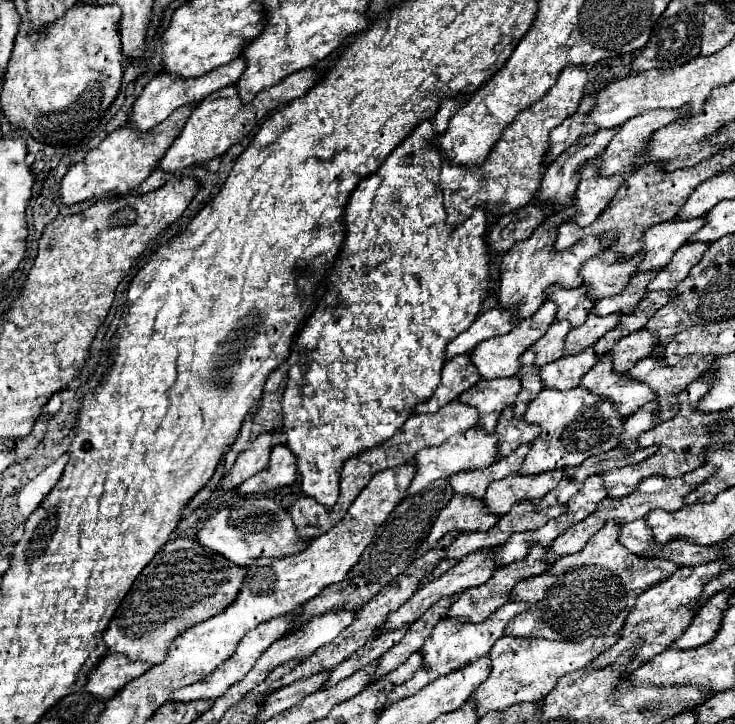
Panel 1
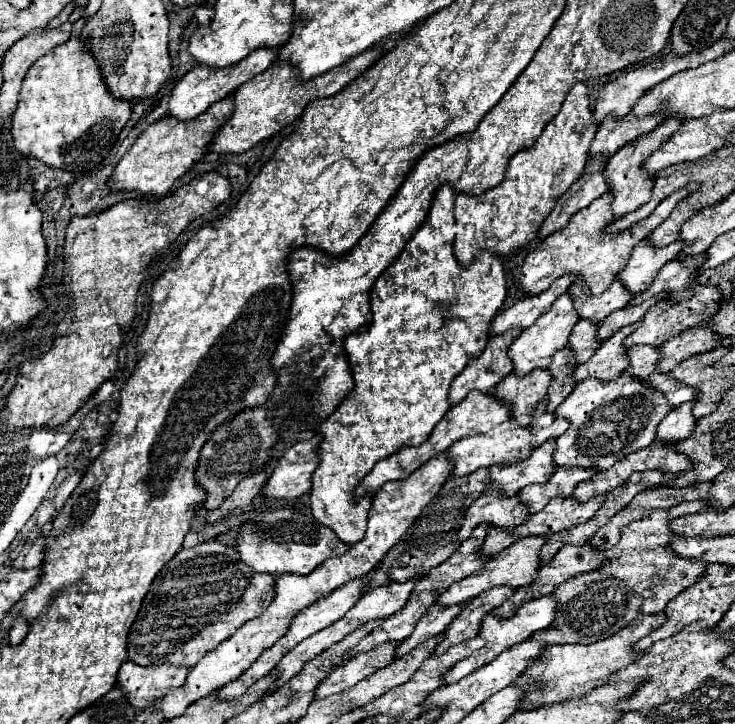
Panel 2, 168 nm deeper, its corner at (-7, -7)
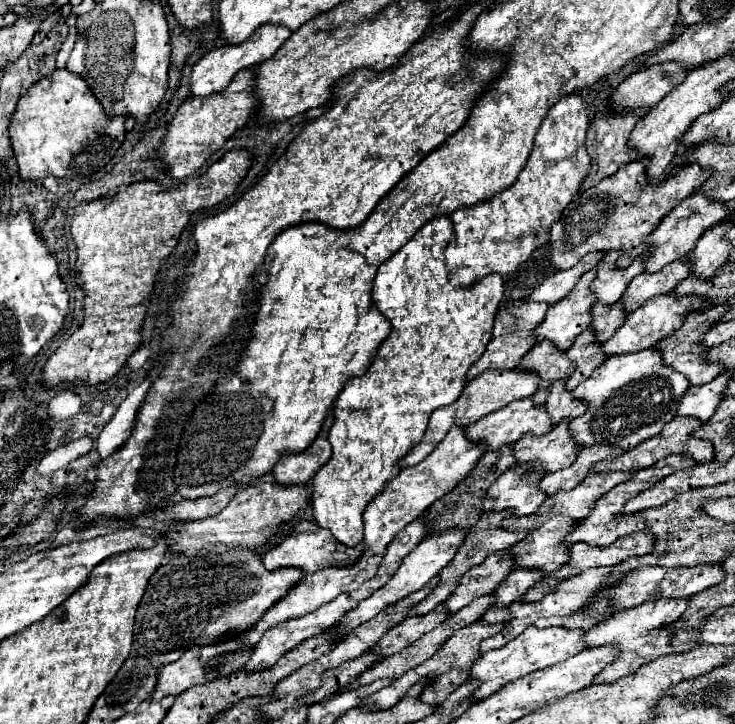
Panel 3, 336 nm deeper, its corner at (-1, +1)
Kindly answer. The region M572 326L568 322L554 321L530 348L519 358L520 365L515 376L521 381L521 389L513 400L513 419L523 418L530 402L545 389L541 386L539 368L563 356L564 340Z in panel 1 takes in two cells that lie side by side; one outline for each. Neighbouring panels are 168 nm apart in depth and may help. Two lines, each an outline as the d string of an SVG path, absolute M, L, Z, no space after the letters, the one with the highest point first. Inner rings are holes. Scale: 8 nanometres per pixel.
M565 320L552 322L544 335L541 335L540 339L530 346L535 354L533 366L540 368L560 359L563 356L564 340L571 329L572 326Z
M530 348L519 358L520 365L515 376L521 381L521 389L517 392L517 398L513 400L513 419L523 418L529 403L542 389L545 389L541 386L539 367L533 366L533 360L535 360L535 354Z

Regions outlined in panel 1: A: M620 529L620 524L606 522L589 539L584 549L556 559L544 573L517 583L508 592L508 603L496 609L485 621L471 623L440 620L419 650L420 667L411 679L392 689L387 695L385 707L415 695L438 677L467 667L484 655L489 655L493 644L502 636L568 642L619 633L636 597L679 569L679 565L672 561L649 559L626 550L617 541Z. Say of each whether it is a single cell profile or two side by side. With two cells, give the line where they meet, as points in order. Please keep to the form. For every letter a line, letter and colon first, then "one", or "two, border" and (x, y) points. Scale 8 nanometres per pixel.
A: two, border (509, 600), (521, 601), (526, 607), (505, 625), (503, 628), (504, 635)

